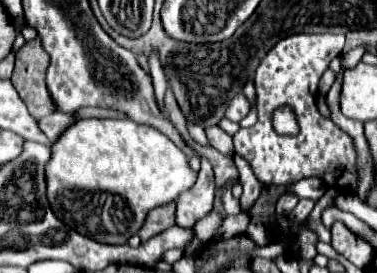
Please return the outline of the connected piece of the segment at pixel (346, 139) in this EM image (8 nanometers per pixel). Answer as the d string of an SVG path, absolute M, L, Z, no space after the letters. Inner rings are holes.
M295 34L283 38L259 64L253 84L257 92L257 122L233 136L235 154L245 158L263 186L287 186L301 178L319 178L327 188L357 194L357 150L353 138L323 118L315 106L317 84L329 62L341 54L343 34ZM289 106L299 122L297 136L279 136L271 116L277 108Z

